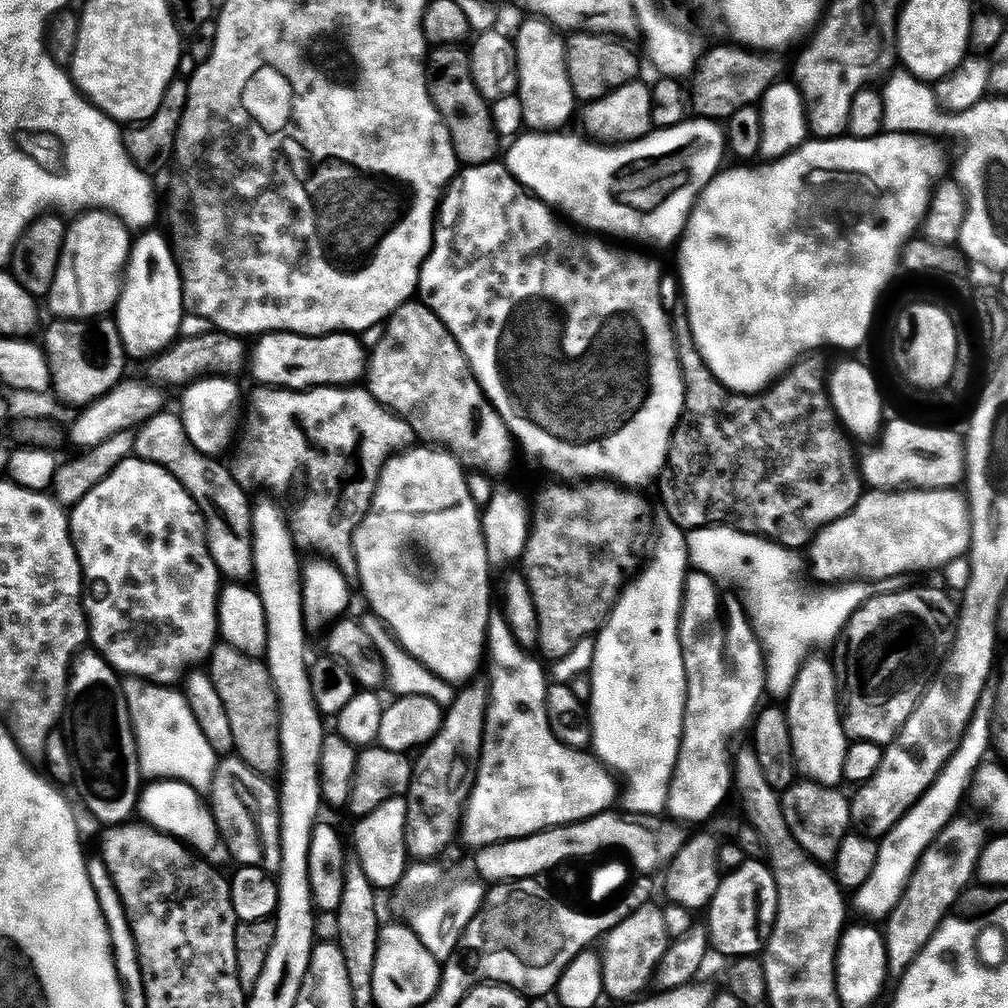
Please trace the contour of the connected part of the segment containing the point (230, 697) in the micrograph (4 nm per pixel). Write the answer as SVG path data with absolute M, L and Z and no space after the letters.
M225 642L217 643L208 660L208 673L220 694L232 726L237 755L261 777L281 771L280 703L263 659L249 658Z

